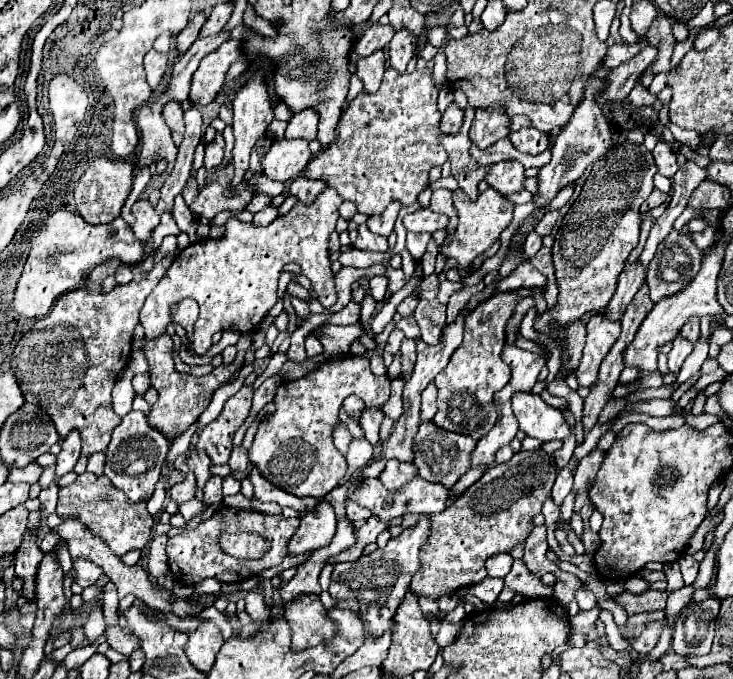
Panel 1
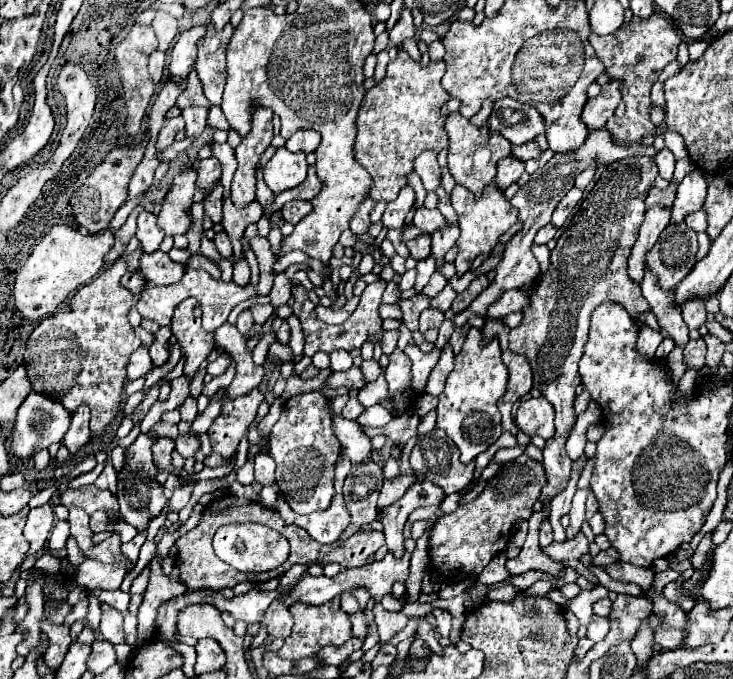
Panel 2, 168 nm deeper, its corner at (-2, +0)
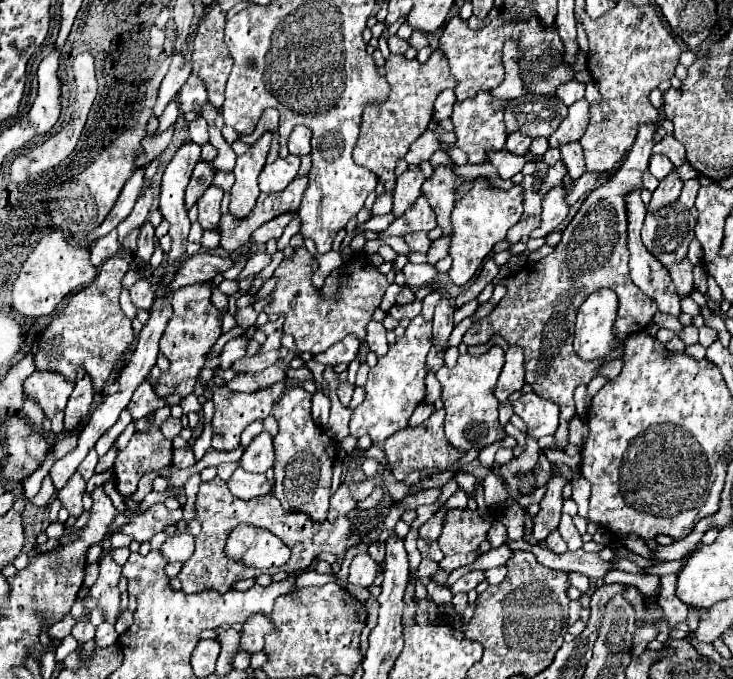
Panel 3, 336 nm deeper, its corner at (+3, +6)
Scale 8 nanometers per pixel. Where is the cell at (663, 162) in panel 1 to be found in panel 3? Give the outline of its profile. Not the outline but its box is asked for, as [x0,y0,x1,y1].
[650,154,672,180]

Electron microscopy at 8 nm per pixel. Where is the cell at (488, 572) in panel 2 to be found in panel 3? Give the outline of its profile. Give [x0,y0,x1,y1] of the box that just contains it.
[450,570,486,594]

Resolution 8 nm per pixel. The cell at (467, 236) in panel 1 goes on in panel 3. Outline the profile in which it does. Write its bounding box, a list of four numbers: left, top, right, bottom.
[450,176,522,286]

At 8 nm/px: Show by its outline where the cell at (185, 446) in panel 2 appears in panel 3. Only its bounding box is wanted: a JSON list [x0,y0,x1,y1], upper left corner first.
[160,418,182,440]

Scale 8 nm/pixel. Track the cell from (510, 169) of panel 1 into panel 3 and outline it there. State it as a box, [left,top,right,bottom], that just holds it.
[488,150,526,180]

